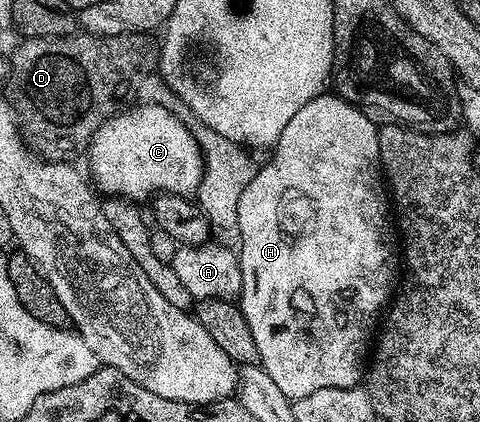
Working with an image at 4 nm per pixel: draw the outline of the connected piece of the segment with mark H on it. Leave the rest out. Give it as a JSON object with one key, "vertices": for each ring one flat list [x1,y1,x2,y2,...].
{"vertices":[[324,92,309,100,309,104,305,104,305,108,301,108,297,116,289,120,289,124,285,124,285,132,281,132,270,154,271,159,256,169,253,180,249,180,249,188,241,192,241,200,237,204,237,253,243,277,243,292,237,299,237,305,243,310,253,334,259,353,258,361,269,380,273,380,273,384,277,384,277,388,281,388,281,392,285,392,285,396,292,400,309,396,309,392,317,392,321,388,349,388,360,385,364,381,365,367,368,365,373,339,377,334,375,321,378,318,380,321,385,307,392,301,391,289,395,286,397,230,393,225,392,211,389,209,389,194,381,177,379,127,369,120,369,116,360,112,354,101,347,99,346,102,335,94]]}

